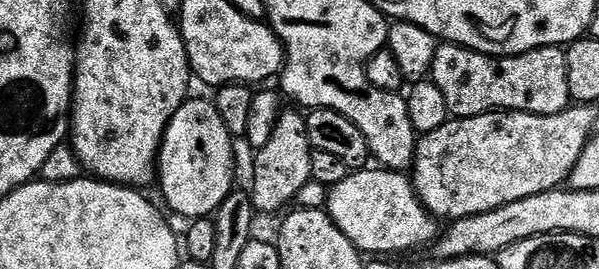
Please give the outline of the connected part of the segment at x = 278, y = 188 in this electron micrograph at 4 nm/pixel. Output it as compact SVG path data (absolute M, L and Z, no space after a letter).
M282 111L277 118L277 124L273 127L269 141L261 148L256 149L253 160L253 198L251 194L251 204L261 212L277 212L288 200L292 201L300 191L302 186L310 179L309 174L309 139L305 133L305 118L300 111Z

